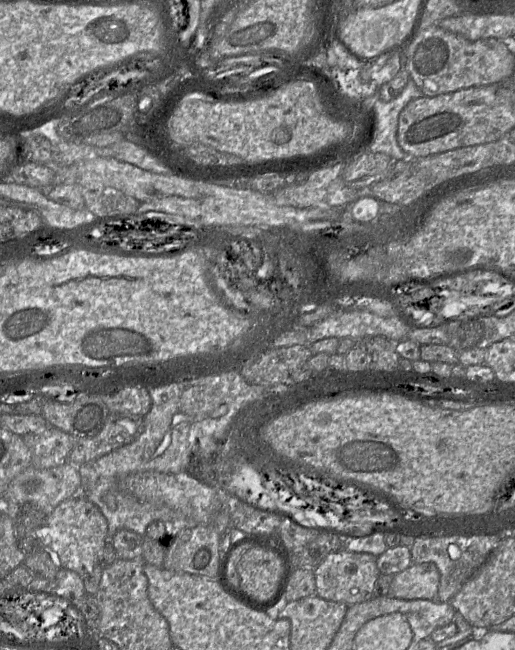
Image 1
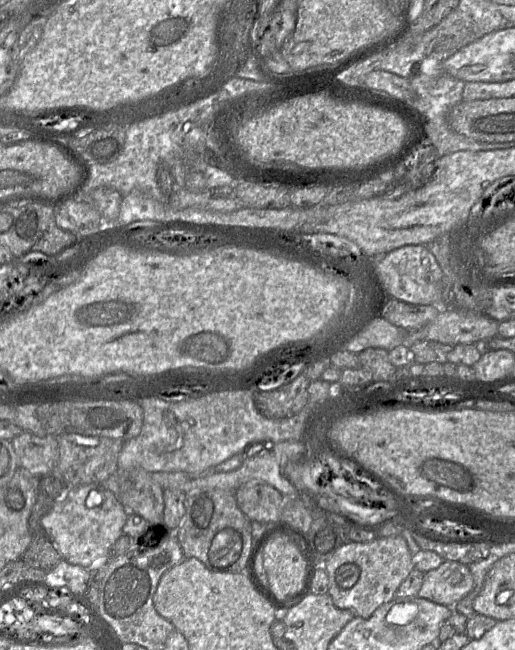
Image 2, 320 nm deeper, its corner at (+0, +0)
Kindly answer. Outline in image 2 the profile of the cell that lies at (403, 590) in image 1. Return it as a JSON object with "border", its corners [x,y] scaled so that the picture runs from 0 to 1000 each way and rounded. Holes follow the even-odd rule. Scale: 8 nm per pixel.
{"border":[[[874,862],[823,882],[812,918],[880,934],[920,905],[911,871]]]}

